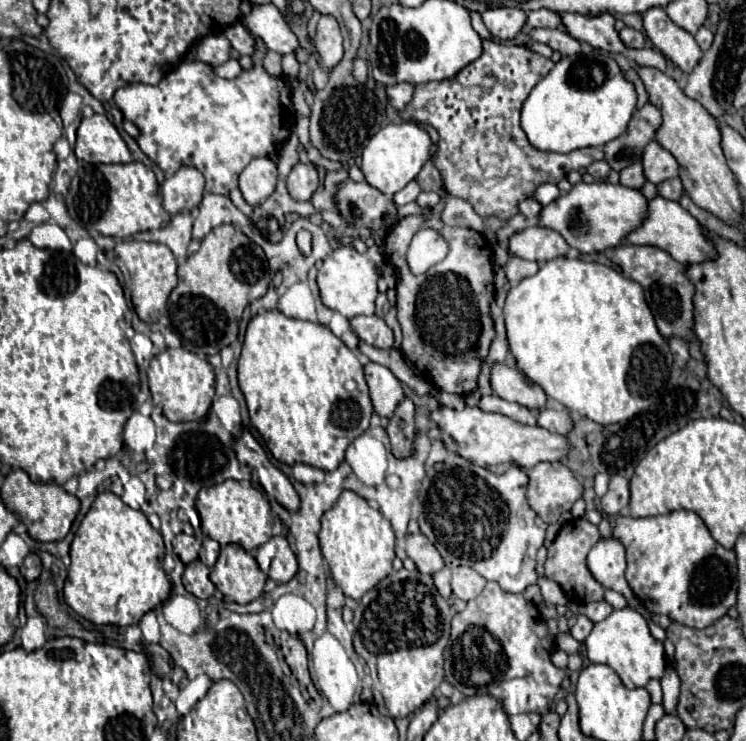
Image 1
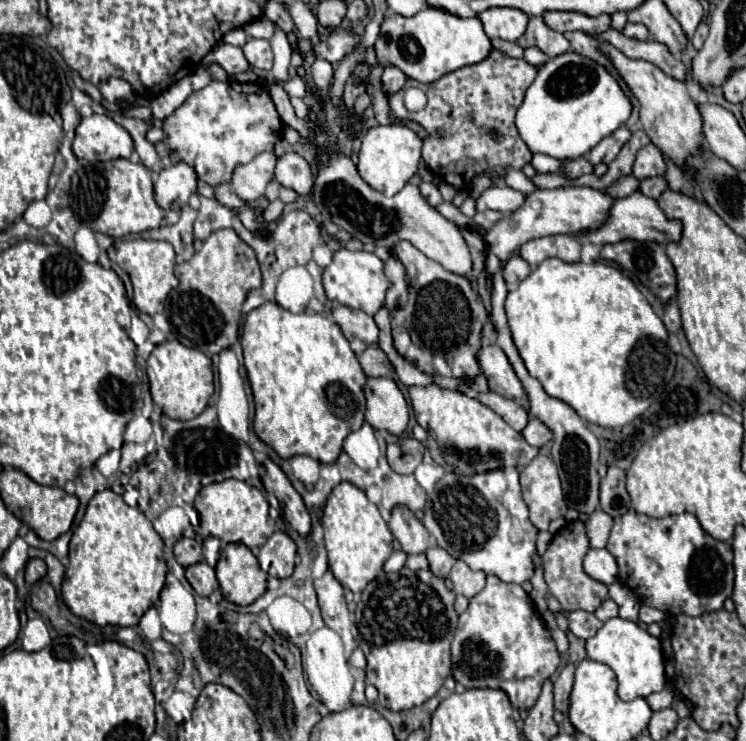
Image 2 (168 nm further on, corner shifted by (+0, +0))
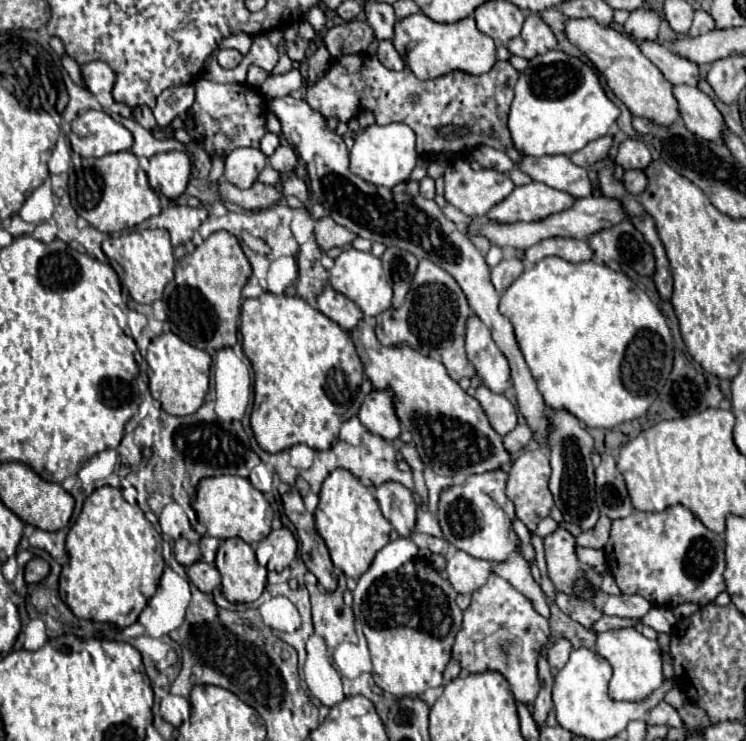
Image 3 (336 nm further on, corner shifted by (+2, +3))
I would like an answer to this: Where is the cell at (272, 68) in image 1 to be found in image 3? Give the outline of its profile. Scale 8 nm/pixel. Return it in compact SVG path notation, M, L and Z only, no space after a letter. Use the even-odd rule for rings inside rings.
M255 35L253 45L251 45L249 53L245 55L245 61L249 65L259 65L265 71L273 71L273 67L277 65L277 59L279 59L279 53L269 43L269 39L265 35Z

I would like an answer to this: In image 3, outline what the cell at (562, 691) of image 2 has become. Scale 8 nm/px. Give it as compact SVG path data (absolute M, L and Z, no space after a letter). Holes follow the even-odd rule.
M559 639L553 645L549 645L549 649L547 649L547 661L551 665L551 673L553 675L557 675L563 669L563 665L569 659L569 653L571 653L571 643L567 639Z

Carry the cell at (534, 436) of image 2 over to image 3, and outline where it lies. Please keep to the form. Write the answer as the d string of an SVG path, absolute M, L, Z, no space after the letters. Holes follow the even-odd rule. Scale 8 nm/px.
M521 421L511 433L505 435L503 443L505 443L505 449L507 449L511 455L517 455L531 439L533 439L533 429L531 429L525 421Z

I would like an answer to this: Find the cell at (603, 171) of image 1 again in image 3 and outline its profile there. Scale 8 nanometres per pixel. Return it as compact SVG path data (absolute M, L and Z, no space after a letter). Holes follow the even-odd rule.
M567 155L523 157L519 169L531 175L533 181L545 183L553 189L567 191L575 197L591 195L591 181L587 177L587 169L575 165Z

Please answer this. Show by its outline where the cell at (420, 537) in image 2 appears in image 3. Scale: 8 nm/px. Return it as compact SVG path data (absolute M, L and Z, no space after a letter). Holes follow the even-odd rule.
M383 483L375 487L375 499L383 511L383 517L393 525L399 537L411 537L417 525L417 511L413 493L399 483Z

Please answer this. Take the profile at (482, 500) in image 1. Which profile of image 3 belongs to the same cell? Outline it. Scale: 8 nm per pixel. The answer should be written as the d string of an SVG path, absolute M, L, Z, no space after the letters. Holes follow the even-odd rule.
M495 469L495 471L481 473L481 475L471 475L465 479L465 483L451 485L451 487L443 489L441 497L439 497L439 509L437 509L437 519L439 519L439 525L443 531L443 539L447 543L451 543L453 547L469 553L471 557L485 559L489 563L503 563L509 559L509 555L517 553L521 541L513 529L513 521L517 515L515 515L515 505L507 497L507 491L505 491L507 479L509 479L507 471Z

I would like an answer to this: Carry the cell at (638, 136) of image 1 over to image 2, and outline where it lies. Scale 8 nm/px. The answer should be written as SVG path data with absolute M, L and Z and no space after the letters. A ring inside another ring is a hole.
M627 126L617 128L611 136L607 136L605 140L601 140L601 142L589 152L589 158L587 158L587 160L589 160L593 166L597 166L599 162L611 164L611 162L617 158L617 154L619 154L619 150L623 148L623 144L629 140L629 136L631 136L631 132L629 132Z

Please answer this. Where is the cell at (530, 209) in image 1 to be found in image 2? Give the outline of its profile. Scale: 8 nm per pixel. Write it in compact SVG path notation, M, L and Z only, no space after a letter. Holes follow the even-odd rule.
M497 182L497 184L491 184L487 190L483 190L479 198L475 198L475 208L477 212L497 210L501 214L509 214L509 212L515 212L523 202L525 202L525 196L521 192Z

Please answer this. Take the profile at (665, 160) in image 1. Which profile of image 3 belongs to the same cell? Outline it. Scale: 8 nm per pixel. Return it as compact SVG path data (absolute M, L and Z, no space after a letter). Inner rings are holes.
M625 139L619 145L619 153L615 157L615 163L619 163L625 169L647 169L651 163L651 151L647 145L639 139Z

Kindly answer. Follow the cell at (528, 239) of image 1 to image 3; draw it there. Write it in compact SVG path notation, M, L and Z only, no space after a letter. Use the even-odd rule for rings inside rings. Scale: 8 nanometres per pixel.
M565 237L543 239L525 251L525 259L529 263L537 263L549 255L557 255L569 263L583 263L583 261L593 259L593 251L589 249L587 241L565 239Z

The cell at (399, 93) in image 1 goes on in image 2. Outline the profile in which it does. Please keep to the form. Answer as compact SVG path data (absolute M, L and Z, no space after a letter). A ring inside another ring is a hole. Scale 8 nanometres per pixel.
M393 66L385 68L383 78L381 78L381 82L383 82L383 92L385 92L385 94L397 92L397 90L405 84L405 80L407 80L407 76L405 76L399 68L393 68Z

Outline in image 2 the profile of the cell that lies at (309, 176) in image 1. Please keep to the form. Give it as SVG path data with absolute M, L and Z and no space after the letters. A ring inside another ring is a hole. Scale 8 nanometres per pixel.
M285 152L275 166L275 180L285 186L295 190L297 194L305 196L313 188L313 174L311 166L307 164L305 158L301 158L297 152Z

